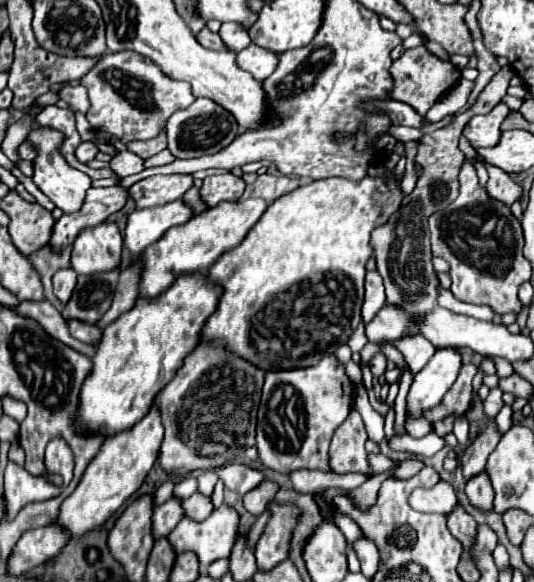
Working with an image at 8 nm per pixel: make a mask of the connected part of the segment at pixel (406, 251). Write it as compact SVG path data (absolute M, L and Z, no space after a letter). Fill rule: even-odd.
M507 66L501 68L491 78L487 88L479 94L477 102L469 110L455 114L455 120L451 126L441 128L441 130L431 132L431 134L425 134L419 140L415 162L423 166L423 174L419 176L415 190L403 198L403 204L389 218L387 224L383 224L371 232L371 246L373 246L375 258L377 258L377 270L383 276L387 302L405 308L413 318L433 310L437 304L437 284L439 282L437 282L437 276L435 276L435 270L431 264L431 244L429 244L427 220L433 212L439 210L439 206L447 206L459 196L457 174L459 174L459 168L465 160L463 152L457 148L459 136L461 136L467 120L473 114L475 116L487 114L497 102L501 102L501 98L507 94L507 86L509 86L511 76L513 76L513 72Z

